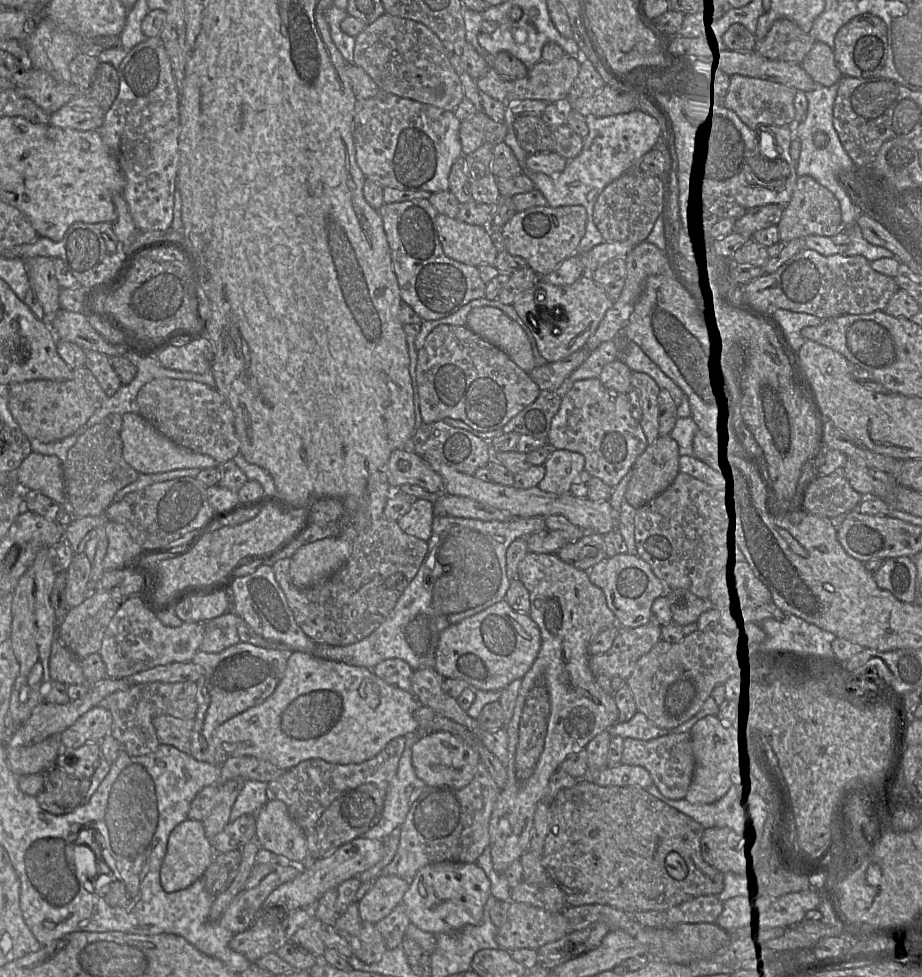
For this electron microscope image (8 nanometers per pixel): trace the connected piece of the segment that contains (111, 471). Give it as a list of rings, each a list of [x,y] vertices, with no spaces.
[[[104,422],[91,426],[78,437],[63,462],[63,473],[65,494],[75,518],[104,514],[113,503],[115,494],[139,477],[139,473],[123,458],[119,432]]]

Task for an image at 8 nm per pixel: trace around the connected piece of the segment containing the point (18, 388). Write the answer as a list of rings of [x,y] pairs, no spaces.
[[[85,366],[74,370],[70,380],[15,382],[9,383],[9,388],[9,409],[20,429],[29,439],[43,443],[60,441],[80,431],[108,398],[95,376]]]

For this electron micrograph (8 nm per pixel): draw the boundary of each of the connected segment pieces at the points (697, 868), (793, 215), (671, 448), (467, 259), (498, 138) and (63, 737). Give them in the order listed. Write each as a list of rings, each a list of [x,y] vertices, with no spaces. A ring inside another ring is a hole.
[[[589,777],[580,779],[570,788],[562,789],[555,797],[548,800],[550,823],[541,856],[541,865],[546,870],[551,882],[563,893],[566,906],[608,905],[628,914],[640,911],[662,911],[704,895],[718,895],[724,888],[723,874],[707,863],[701,854],[701,836],[703,826],[687,814],[669,806],[639,786],[600,786]]]
[[[811,175],[798,178],[791,201],[785,206],[781,221],[778,223],[780,239],[789,243],[809,235],[833,237],[843,230],[843,211],[837,197]]]
[[[669,435],[659,436],[637,458],[625,493],[626,501],[635,509],[666,490],[679,469],[679,446]]]
[[[438,213],[436,230],[443,251],[449,258],[476,267],[494,265],[498,251],[488,226],[467,224]]]
[[[478,111],[461,122],[459,137],[462,153],[469,155],[487,142],[504,142],[506,134],[507,125],[504,122],[496,122],[483,111]]]
[[[96,706],[59,735],[63,749],[73,750],[86,743],[100,743],[111,732],[113,717],[109,710]]]

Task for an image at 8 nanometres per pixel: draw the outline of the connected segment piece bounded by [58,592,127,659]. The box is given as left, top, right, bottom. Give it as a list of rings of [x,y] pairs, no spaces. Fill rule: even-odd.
[[[96,592],[69,610],[58,628],[58,639],[79,659],[98,653],[106,629],[127,597]]]

